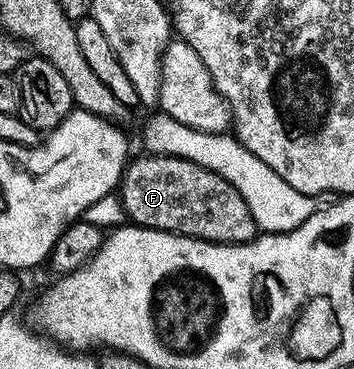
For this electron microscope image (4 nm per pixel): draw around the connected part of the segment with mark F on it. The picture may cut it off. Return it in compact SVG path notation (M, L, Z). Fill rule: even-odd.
M143 156L137 161L136 158L129 160L118 186L120 207L131 224L219 245L245 245L258 235L256 220L250 207L246 207L246 199L242 199L222 175L190 163L190 159Z

